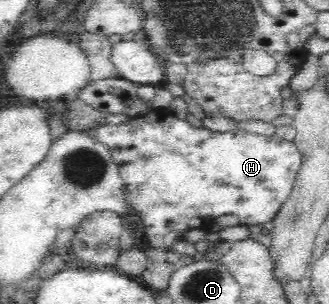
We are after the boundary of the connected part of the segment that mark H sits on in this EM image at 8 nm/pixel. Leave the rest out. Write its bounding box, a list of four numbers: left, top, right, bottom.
[88,110,301,249]

